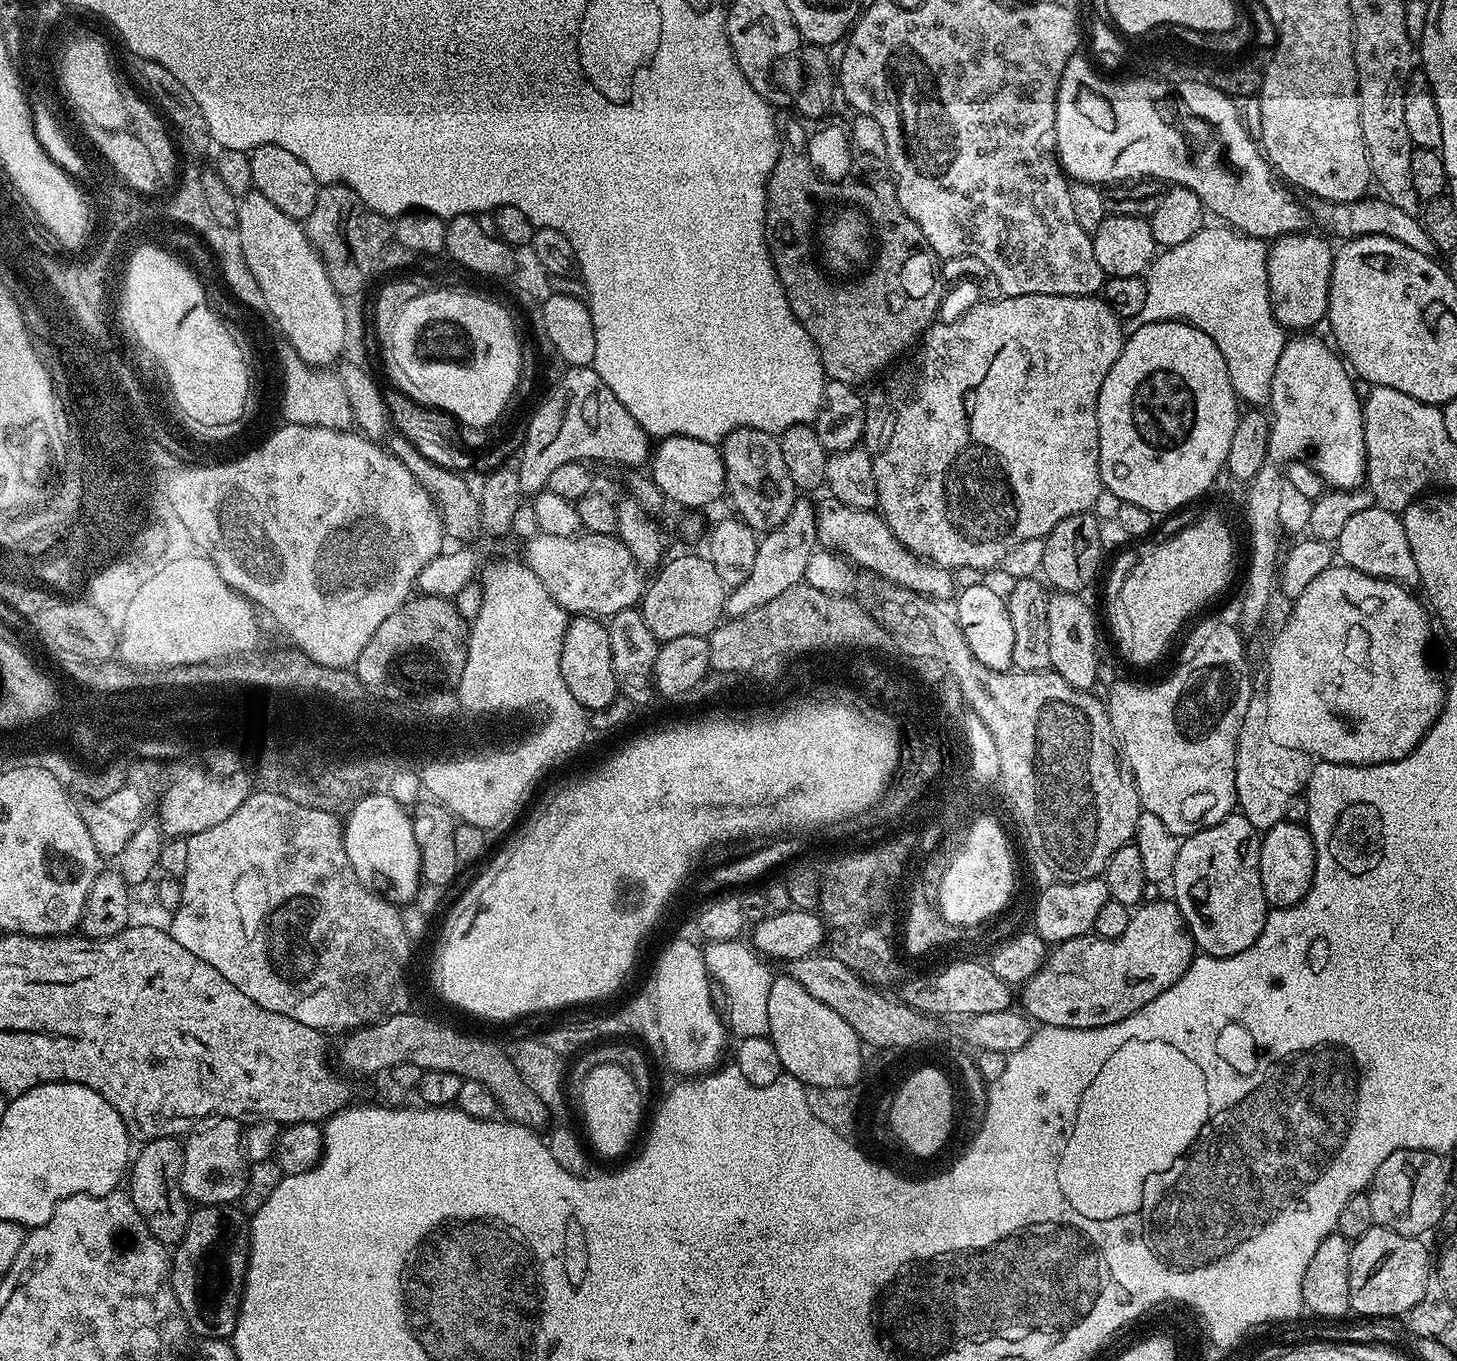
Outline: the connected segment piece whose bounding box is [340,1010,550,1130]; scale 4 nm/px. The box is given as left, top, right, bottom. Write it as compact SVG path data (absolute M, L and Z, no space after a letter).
M415 1010L399 1012L377 1024L351 1029L340 1044L340 1064L356 1076L372 1076L375 1072L387 1073L395 1064L414 1062L424 1071L446 1070L463 1076L465 1080L482 1082L494 1094L499 1111L507 1119L540 1130L548 1120L549 1105L544 1104L534 1089L520 1076L513 1061L503 1056L488 1040L467 1036L448 1024L439 1024L428 1016L419 1016Z

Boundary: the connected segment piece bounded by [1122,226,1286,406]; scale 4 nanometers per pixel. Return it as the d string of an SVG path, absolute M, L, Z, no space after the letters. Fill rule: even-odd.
M1231 226L1208 227L1201 227L1194 238L1186 238L1186 242L1178 246L1164 248L1153 259L1146 273L1146 302L1138 314L1123 321L1122 327L1125 333L1130 333L1159 320L1185 320L1194 325L1198 330L1210 334L1210 338L1214 338L1214 346L1222 350L1222 358L1226 358L1226 370L1237 397L1245 405L1264 406L1269 403L1272 394L1274 366L1278 366L1278 358L1282 358L1286 343L1286 329L1276 320L1268 289L1269 245L1256 236L1243 235Z

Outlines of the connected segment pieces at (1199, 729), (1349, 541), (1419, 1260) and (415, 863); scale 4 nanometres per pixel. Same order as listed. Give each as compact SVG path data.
M1224 620L1202 621L1189 634L1180 652L1180 665L1161 684L1131 684L1128 680L1117 679L1106 695L1110 722L1116 731L1126 767L1136 784L1136 792L1140 795L1141 809L1156 815L1174 835L1181 838L1222 822L1233 815L1237 807L1236 747L1239 727L1254 695L1254 668L1248 665L1241 629L1232 624Z
M1375 506L1354 514L1342 534L1334 541L1335 551L1347 567L1362 570L1362 574L1392 580L1405 586L1418 581L1418 566L1414 566L1414 554L1410 554L1410 541L1406 539L1403 519L1397 513Z
M1374 1226L1352 1245L1350 1309L1357 1317L1403 1317L1422 1302L1430 1283L1430 1256L1423 1239Z
M370 793L351 806L343 826L346 858L360 885L379 892L394 905L411 905L422 887L422 877L409 809L393 798Z

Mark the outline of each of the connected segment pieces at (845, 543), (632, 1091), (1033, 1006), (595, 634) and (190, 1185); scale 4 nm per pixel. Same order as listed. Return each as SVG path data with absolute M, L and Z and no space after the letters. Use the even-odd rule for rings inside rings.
M824 498L816 504L816 538L821 549L839 553L853 565L861 564L865 573L881 580L898 582L899 587L926 597L944 598L947 602L953 599L951 571L919 559L909 548L902 546L879 511L858 510L837 500Z
M594 1064L587 1071L580 1084L580 1112L584 1115L584 1128L588 1131L587 1143L592 1143L600 1156L620 1156L640 1128L645 1097L622 1066Z
M1167 899L1141 903L1132 912L1130 926L1126 926L1126 931L1118 934L1118 938L1111 940L1089 934L1055 945L1045 955L1043 966L1019 989L1019 1007L1033 1021L1049 1028L1097 1028L1122 1022L1122 1018L1130 1018L1130 1014L1142 1010L1146 1002L1154 1002L1162 990L1170 990L1170 986L1186 974L1192 957L1198 952L1175 899Z
M576 614L568 621L568 629L562 642L562 658L560 659L562 678L566 682L566 690L578 698L580 705L588 709L589 713L601 713L610 706L618 696L614 667L611 665L610 639L607 623L595 616Z
M217 1116L197 1123L183 1141L184 1161L180 1185L193 1205L235 1205L248 1188L249 1161L244 1155L244 1133L241 1121L229 1116Z

